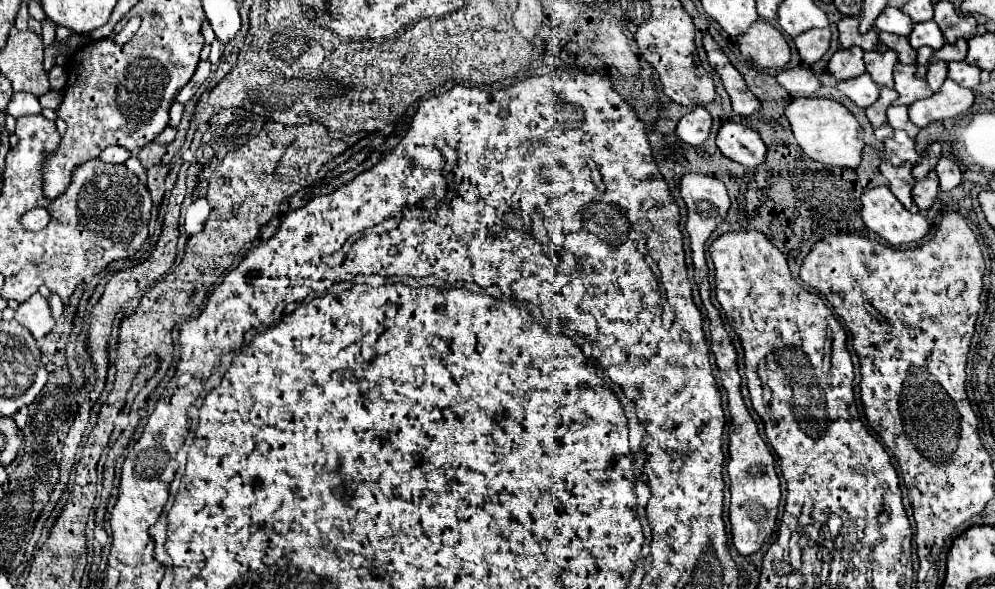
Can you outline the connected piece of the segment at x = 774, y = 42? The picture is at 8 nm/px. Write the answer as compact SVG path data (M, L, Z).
M754 21L750 25L750 29L746 33L742 33L738 39L736 39L736 45L740 49L740 53L746 57L746 59L752 59L758 67L762 69L784 69L786 63L790 61L790 47L786 43L786 39L782 37L782 33L768 21Z

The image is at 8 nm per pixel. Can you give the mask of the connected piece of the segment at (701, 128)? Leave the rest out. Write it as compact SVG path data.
M696 107L694 111L690 111L688 115L684 115L678 121L676 135L684 143L688 143L692 147L700 147L704 143L704 139L708 137L708 133L710 133L710 125L712 125L710 113L704 107Z

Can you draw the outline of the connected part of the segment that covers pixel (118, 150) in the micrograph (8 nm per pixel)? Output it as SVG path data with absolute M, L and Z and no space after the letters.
M106 147L102 153L100 153L100 159L104 161L104 163L124 163L128 157L132 157L132 153L128 151L128 149L124 149L124 147Z

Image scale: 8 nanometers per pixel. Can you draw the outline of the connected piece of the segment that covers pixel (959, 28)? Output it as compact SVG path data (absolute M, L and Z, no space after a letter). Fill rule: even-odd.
M950 1L934 5L934 21L944 33L946 43L956 43L958 39L970 39L976 35L976 19L972 15L956 13Z

